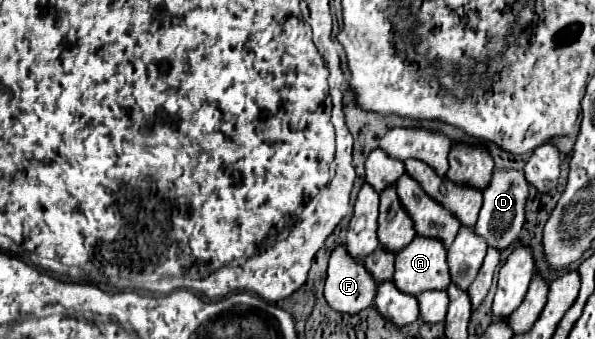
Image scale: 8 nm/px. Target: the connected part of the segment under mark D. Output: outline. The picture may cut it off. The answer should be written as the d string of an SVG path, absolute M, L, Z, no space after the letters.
M495 169L489 185L483 191L483 207L479 211L479 219L475 225L475 233L483 235L487 239L489 247L497 247L503 251L509 247L523 225L523 213L525 213L525 203L529 197L529 183L525 181L525 173L517 169Z

